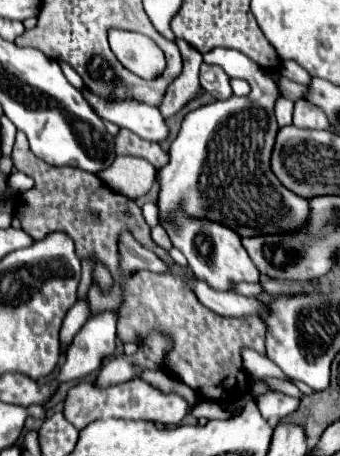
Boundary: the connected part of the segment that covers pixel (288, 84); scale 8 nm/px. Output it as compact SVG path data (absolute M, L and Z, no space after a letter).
M282 77L282 79L278 81L278 87L284 91L284 97L288 97L288 99L292 99L292 101L300 99L300 95L304 97L304 91L306 91L306 85L298 85L298 83L294 83L294 81L286 79L286 77Z

